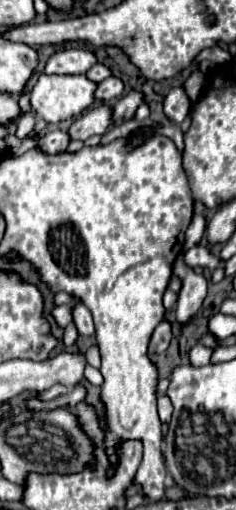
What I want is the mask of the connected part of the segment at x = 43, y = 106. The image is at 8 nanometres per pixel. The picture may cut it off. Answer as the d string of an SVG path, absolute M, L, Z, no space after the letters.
M41 75L31 91L31 107L49 123L59 123L73 119L87 111L95 101L97 85L85 75Z

